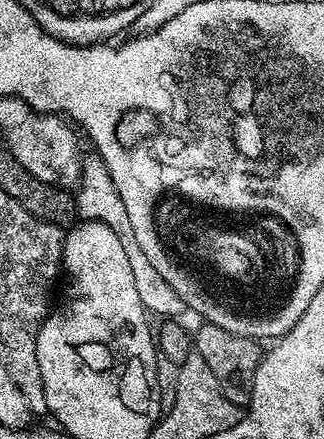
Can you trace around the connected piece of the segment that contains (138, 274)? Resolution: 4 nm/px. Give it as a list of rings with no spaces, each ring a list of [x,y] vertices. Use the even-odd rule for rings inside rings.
[[[89,154],[89,156],[83,157],[80,166],[80,183],[75,189],[74,195],[76,210],[81,221],[97,220],[110,226],[110,230],[114,230],[114,234],[118,234],[118,242],[122,242],[122,250],[126,250],[126,259],[130,261],[130,271],[134,273],[134,286],[137,287],[138,298],[141,299],[145,311],[153,315],[156,313],[160,315],[160,318],[181,317],[187,311],[185,303],[182,302],[181,296],[169,284],[168,280],[164,280],[162,274],[146,259],[146,253],[142,250],[142,246],[138,246],[138,238],[134,238],[134,226],[130,226],[130,218],[126,214],[126,206],[122,206],[122,198],[114,186],[114,178],[110,178],[110,170],[106,170],[106,166],[101,162],[99,156]]]

